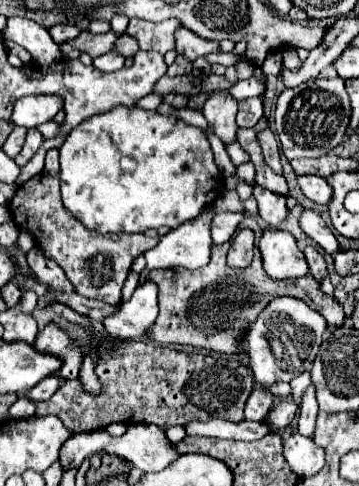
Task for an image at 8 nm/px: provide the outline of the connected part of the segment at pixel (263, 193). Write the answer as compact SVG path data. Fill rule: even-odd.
M254 185L254 197L258 201L258 211L260 211L260 219L270 225L270 227L278 227L278 223L282 223L288 215L288 207L286 207L286 197L272 193L260 185Z

